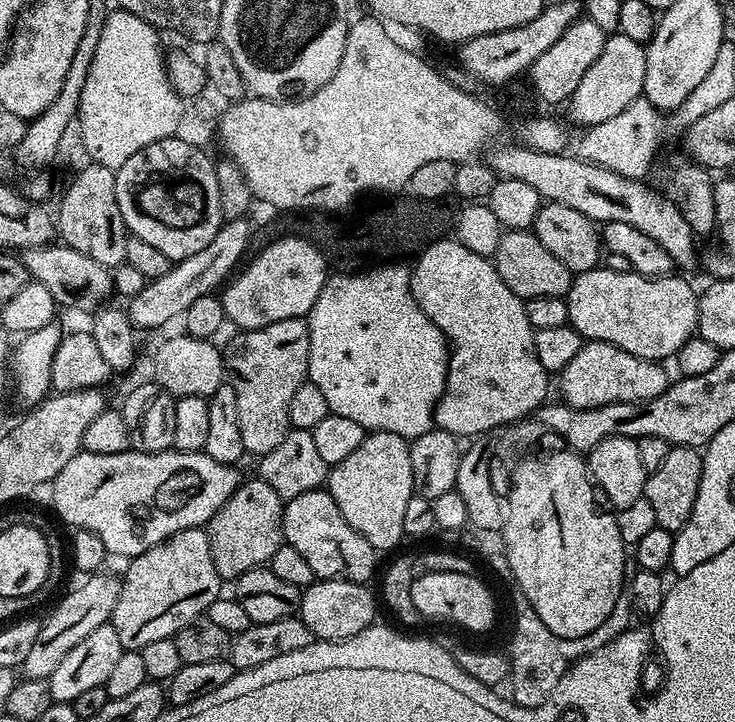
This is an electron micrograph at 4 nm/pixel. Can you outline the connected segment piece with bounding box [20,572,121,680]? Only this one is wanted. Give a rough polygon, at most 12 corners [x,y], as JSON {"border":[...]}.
{"border":[[89,575],[41,623],[20,670],[47,680],[109,623],[121,579]]}

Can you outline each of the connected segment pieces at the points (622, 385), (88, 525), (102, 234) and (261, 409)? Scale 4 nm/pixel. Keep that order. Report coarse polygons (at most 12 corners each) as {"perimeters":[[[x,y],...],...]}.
{"perimeters":[[[601,340],[558,373],[569,408],[658,398],[663,363]],[[202,452],[76,453],[52,504],[113,557],[207,525],[242,481]],[[88,162],[55,213],[59,239],[123,264],[115,171]],[[304,318],[243,330],[223,349],[245,453],[286,438],[308,380]]]}

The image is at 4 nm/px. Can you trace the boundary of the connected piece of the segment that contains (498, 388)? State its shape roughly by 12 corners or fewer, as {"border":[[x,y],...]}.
{"border":[[445,238],[411,280],[450,345],[435,427],[531,417],[550,373],[524,301]]}

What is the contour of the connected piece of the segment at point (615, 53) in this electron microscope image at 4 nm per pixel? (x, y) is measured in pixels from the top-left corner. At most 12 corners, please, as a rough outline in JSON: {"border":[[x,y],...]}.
{"border":[[621,34],[566,101],[581,129],[641,99],[645,45]]}

